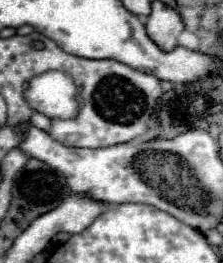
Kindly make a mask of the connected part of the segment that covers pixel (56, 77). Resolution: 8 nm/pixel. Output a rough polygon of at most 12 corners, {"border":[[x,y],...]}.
{"border":[[65,71],[35,75],[23,95],[49,119],[79,113],[79,89]]}

